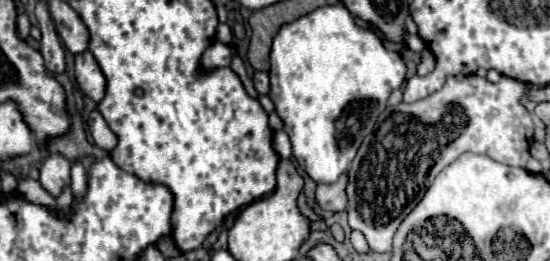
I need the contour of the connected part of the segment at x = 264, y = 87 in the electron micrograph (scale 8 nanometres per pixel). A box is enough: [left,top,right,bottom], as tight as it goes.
[254,73,270,95]

